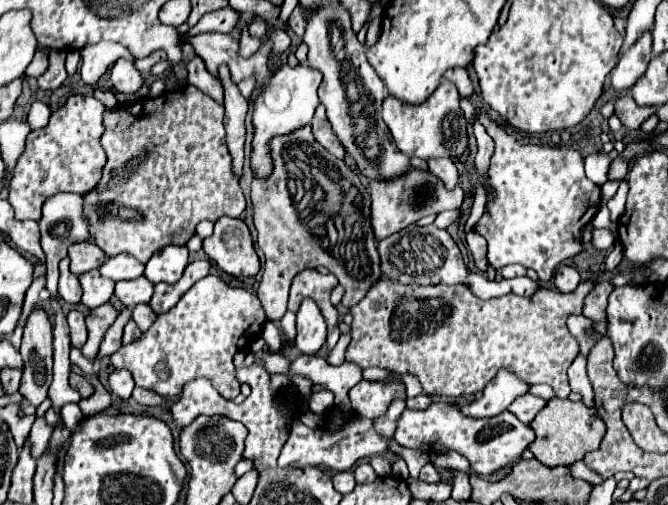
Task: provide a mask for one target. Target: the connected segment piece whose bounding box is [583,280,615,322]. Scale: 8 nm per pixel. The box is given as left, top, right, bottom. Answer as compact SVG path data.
M609 280L597 282L597 286L593 288L593 292L585 298L585 306L583 306L583 314L587 318L591 318L593 322L603 322L605 320L605 308L607 308L607 298L611 294L615 286Z

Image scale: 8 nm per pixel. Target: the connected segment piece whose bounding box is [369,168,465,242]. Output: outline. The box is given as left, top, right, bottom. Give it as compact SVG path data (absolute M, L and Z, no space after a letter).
M411 168L407 176L395 178L395 182L371 182L369 184L369 196L371 196L371 226L377 242L387 238L389 234L415 224L419 218L429 214L439 214L445 210L455 210L463 204L465 192L461 186L453 188L451 192L441 186L441 180L433 178L429 172L421 172L417 168Z

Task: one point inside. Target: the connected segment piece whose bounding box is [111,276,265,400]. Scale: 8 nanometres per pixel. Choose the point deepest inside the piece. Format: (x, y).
(197, 339)

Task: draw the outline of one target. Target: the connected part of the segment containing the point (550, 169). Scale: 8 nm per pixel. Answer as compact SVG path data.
M467 98L461 100L461 110L469 122L479 120L495 140L495 154L483 180L495 190L495 200L487 204L485 214L475 224L475 230L489 242L489 264L497 270L519 263L533 268L539 280L547 282L563 260L581 252L581 228L597 214L601 190L587 180L577 150L519 144L497 122L477 116Z

